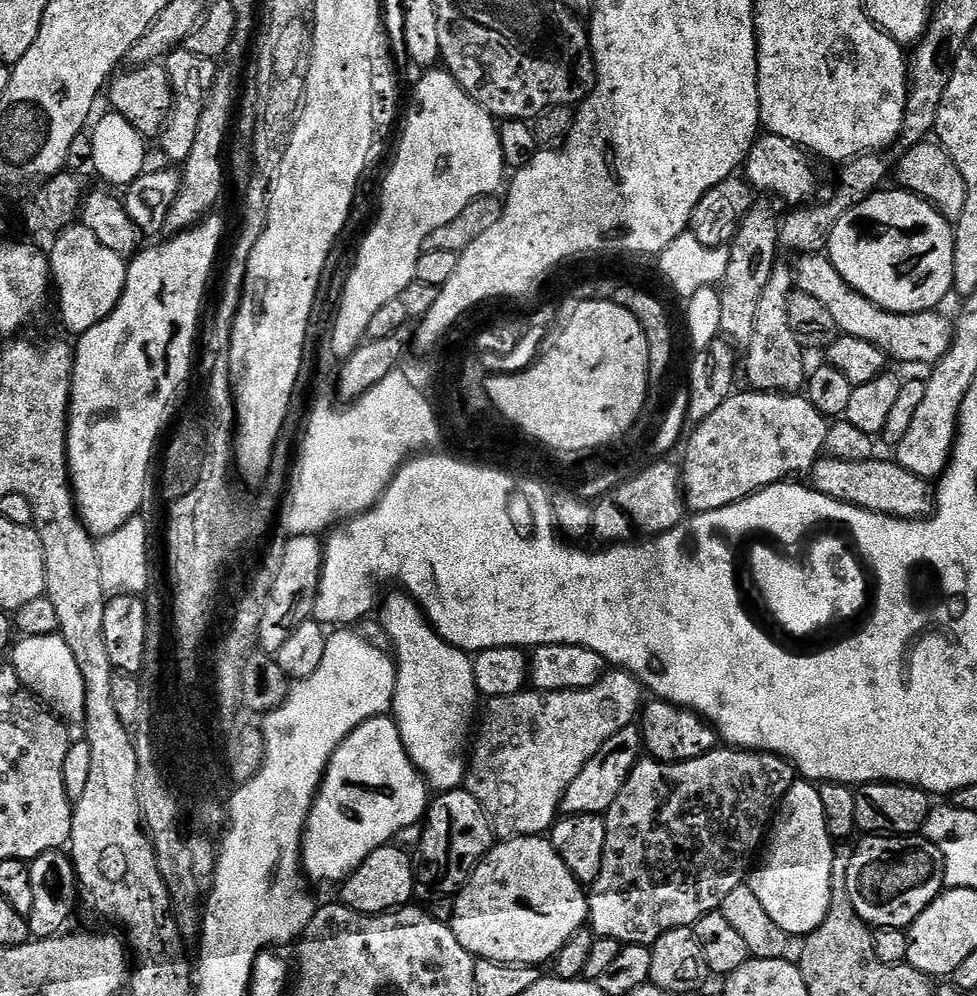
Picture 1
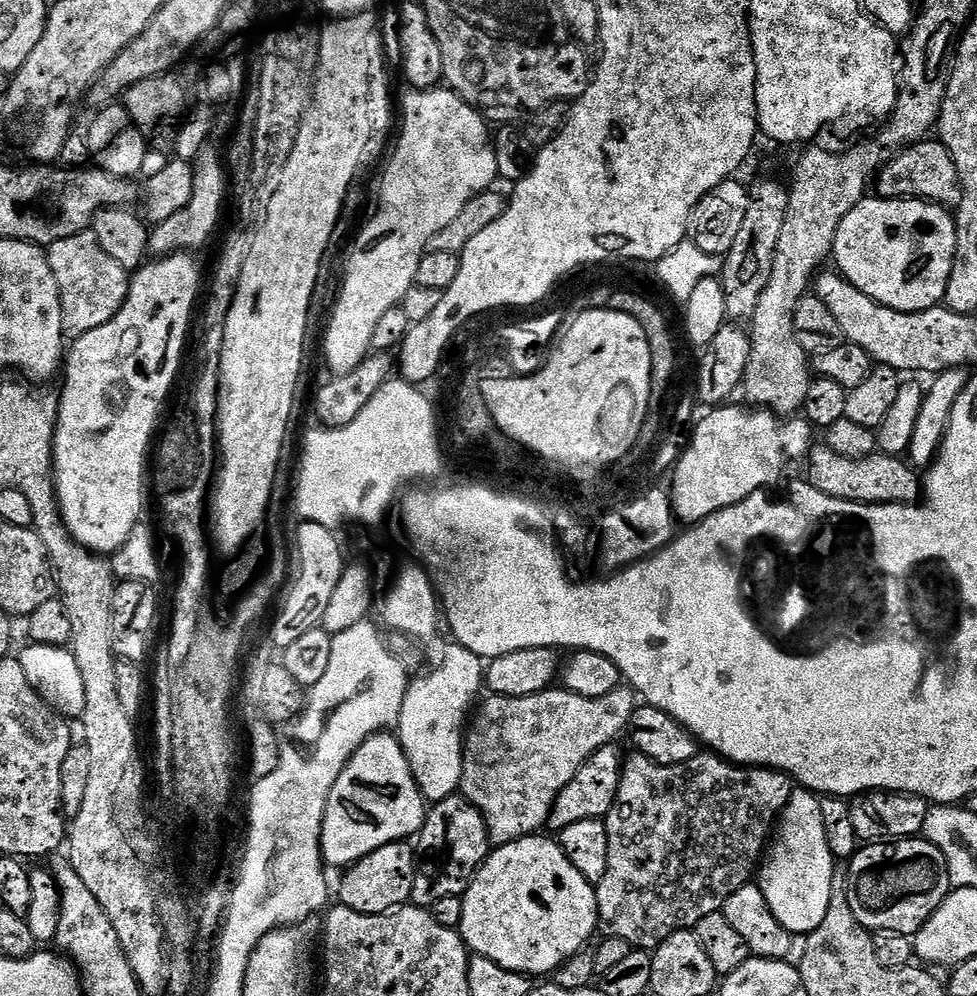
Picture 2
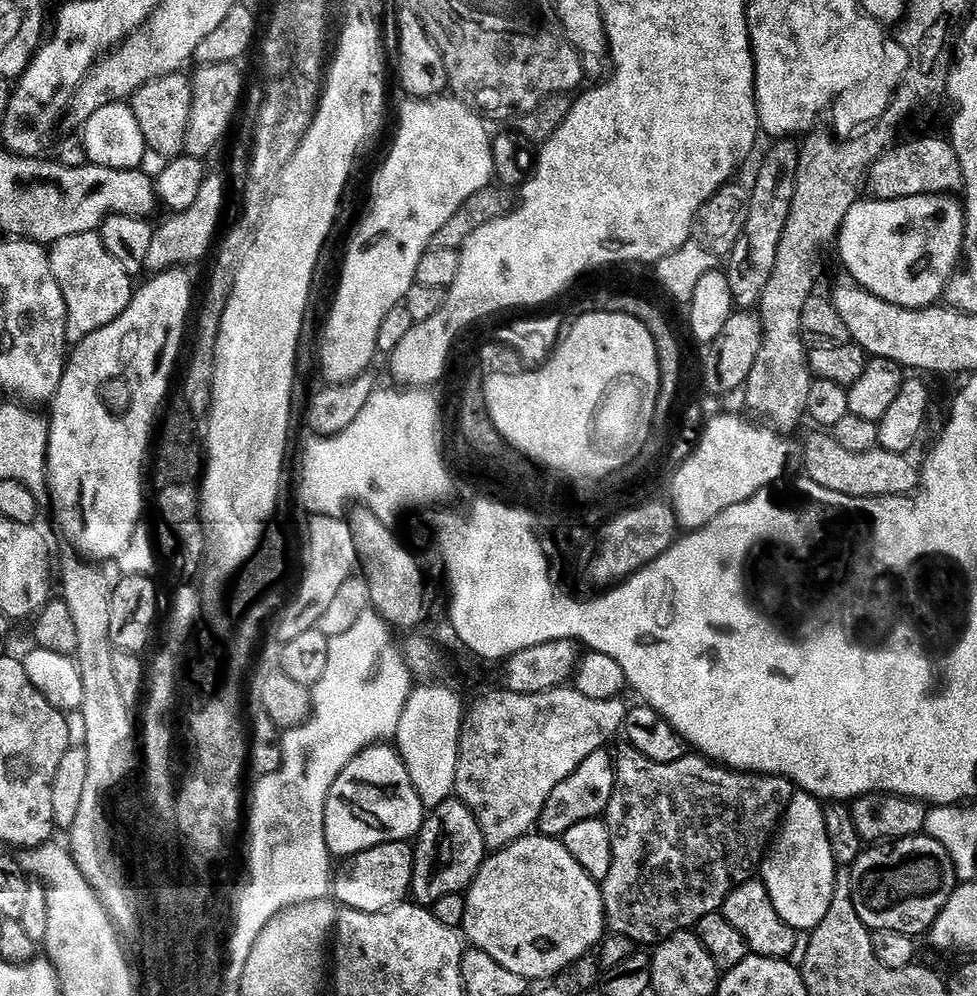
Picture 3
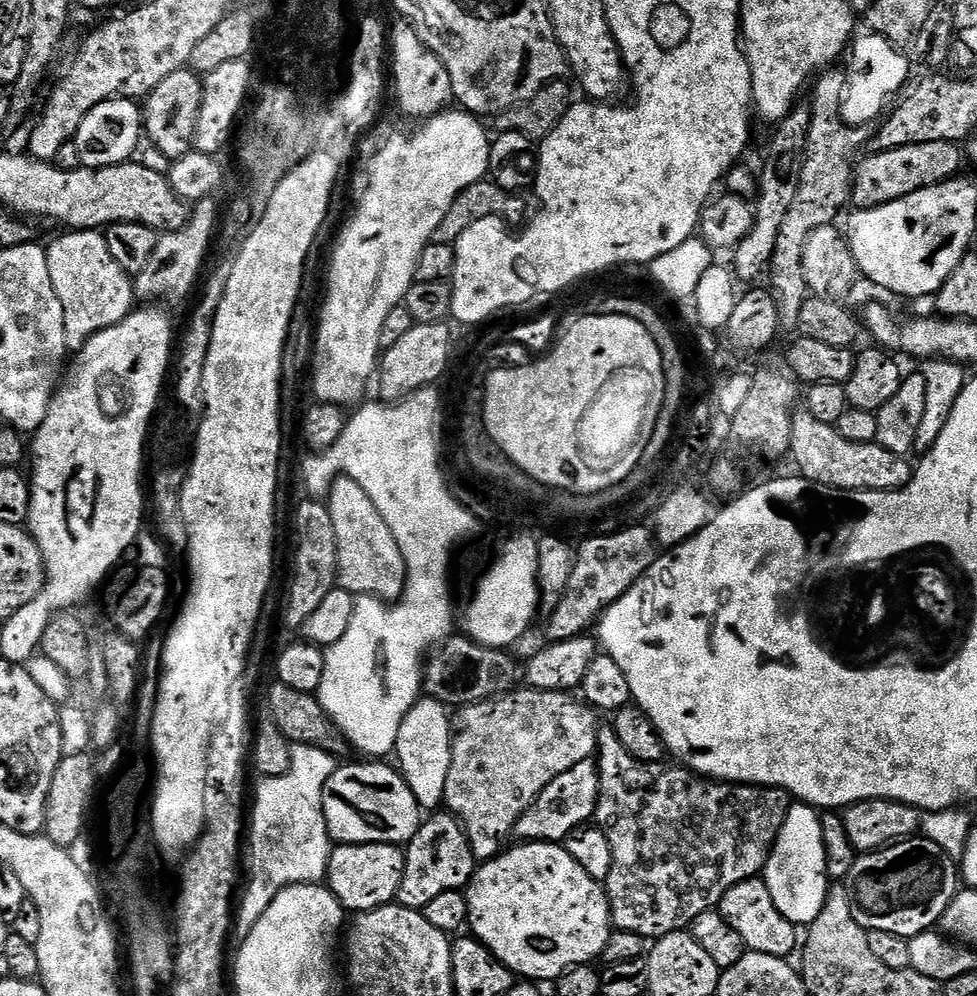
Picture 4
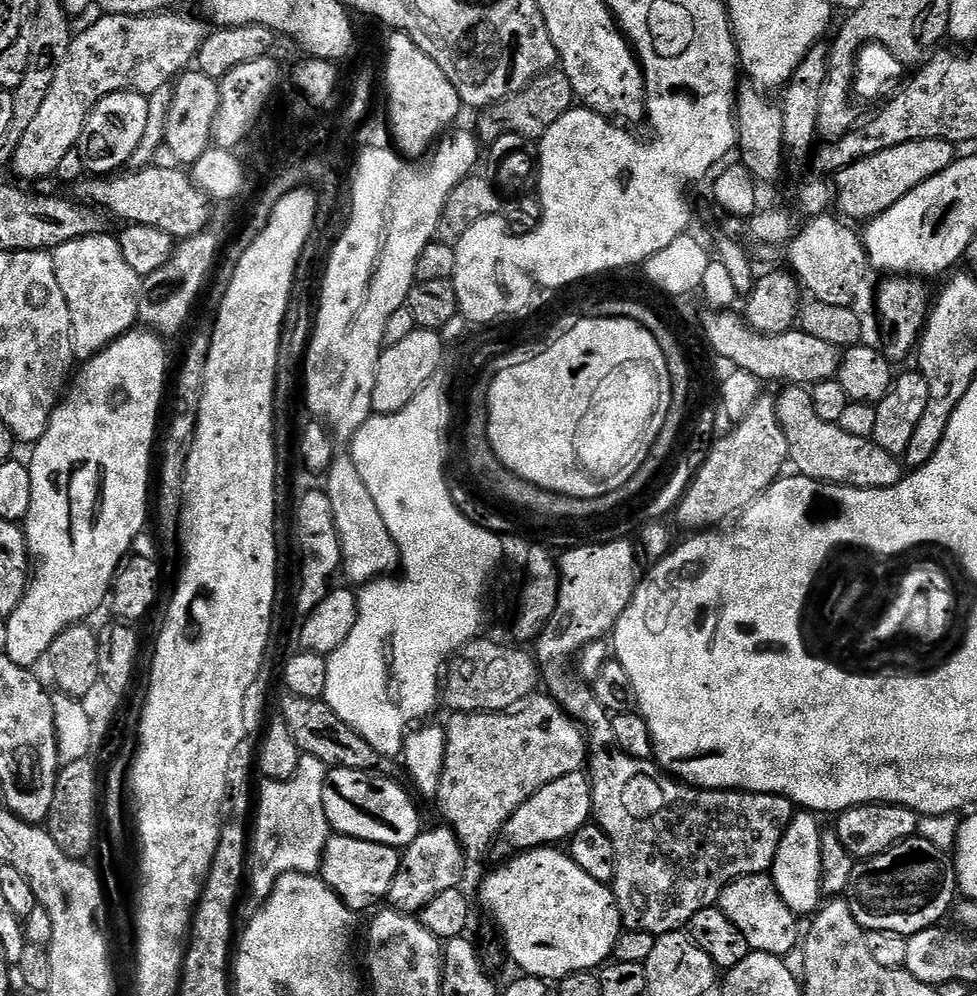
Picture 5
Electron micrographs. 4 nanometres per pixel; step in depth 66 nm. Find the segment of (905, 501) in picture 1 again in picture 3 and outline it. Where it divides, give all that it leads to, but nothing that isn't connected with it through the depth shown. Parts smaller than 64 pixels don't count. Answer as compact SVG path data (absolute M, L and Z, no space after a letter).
M813 431L813 436L804 444L804 472L817 484L817 489L825 492L835 492L837 497L857 496L866 498L867 496L906 496L916 491L920 483L920 473L917 465L912 465L908 461L907 455L899 456L893 452L888 452L885 448L877 446L866 454L854 454L854 450L846 450L838 446L838 442L823 431Z

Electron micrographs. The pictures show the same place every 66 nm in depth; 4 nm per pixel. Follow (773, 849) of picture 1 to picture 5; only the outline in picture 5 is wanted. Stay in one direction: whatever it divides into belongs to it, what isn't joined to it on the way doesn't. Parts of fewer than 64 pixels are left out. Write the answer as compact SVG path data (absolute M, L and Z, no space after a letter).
M807 810L793 815L790 826L786 826L786 834L782 834L782 842L778 842L778 854L774 854L770 869L774 886L778 894L782 894L782 902L800 918L811 917L822 904L822 825L816 820L819 819Z

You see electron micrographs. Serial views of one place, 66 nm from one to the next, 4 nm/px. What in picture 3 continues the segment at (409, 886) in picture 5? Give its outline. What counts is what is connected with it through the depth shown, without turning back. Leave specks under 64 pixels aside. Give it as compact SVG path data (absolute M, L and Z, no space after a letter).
M461 800L442 802L424 817L420 835L414 844L411 899L420 907L431 909L438 898L446 894L464 894L474 882L478 870L484 865L486 849L482 830Z

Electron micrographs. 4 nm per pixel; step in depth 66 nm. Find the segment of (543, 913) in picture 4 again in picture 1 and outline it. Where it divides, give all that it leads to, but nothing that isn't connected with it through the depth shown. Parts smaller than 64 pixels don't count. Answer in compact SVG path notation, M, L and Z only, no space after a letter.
M520 836L517 840L501 840L484 855L483 860L476 865L472 872L472 877L468 879L468 883L460 889L455 897L456 905L454 906L454 914L452 915L452 923L450 925L454 938L458 938L458 942L462 942L462 946L473 958L482 960L493 960L499 964L531 964L533 966L544 966L544 963L551 961L562 950L562 946L566 946L566 942L570 942L570 938L574 933L581 931L588 924L588 892L585 885L576 880L572 871L568 869L566 864L562 862L562 858L554 850L551 839L544 836Z

